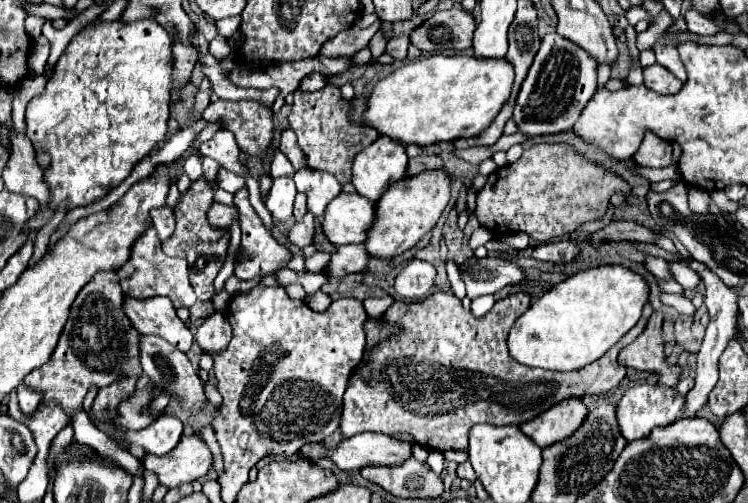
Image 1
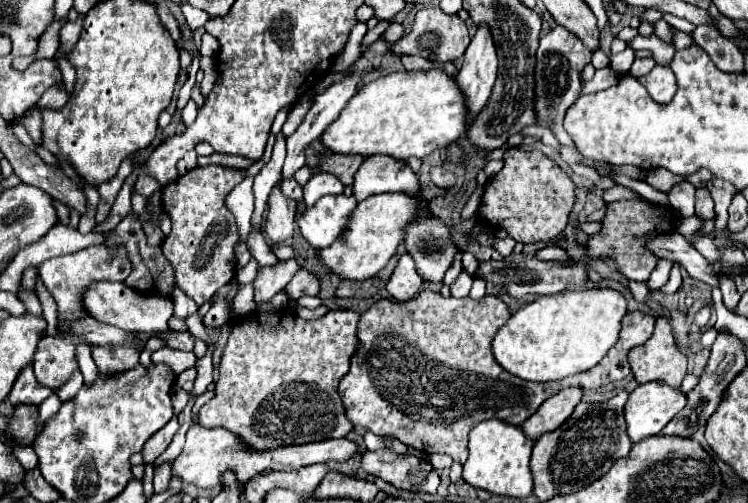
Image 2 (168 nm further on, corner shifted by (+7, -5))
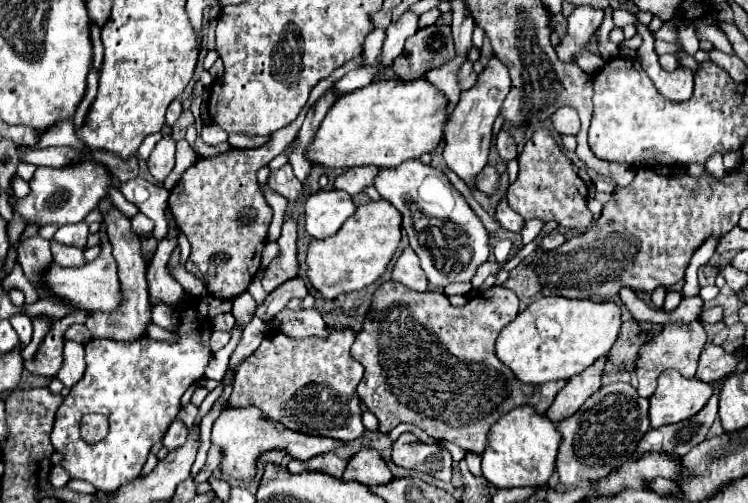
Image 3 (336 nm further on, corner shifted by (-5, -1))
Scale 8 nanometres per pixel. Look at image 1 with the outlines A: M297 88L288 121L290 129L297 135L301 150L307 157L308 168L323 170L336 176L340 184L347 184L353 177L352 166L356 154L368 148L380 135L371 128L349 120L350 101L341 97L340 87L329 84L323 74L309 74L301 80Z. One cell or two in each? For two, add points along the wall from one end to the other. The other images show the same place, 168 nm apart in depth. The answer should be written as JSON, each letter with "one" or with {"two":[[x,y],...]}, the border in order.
{"A":{"two":[[327,82],[316,91],[297,89]]}}

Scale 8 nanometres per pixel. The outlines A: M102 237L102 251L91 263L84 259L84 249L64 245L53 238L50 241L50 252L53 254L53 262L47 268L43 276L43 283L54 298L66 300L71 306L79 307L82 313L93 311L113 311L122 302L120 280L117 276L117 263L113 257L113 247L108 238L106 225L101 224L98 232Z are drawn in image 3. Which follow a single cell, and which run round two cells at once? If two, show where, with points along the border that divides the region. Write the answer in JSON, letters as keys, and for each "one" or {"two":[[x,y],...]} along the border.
{"A":{"two":[[52,262],[56,262],[61,266],[87,264]]}}

